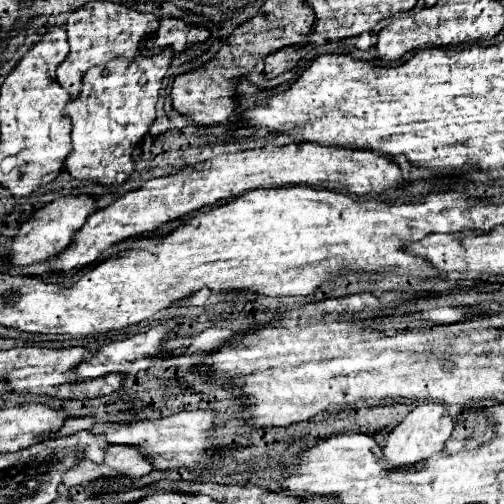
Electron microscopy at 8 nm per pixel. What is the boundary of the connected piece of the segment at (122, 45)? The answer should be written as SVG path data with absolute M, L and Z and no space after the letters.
M88 2L82 8L70 12L66 22L70 52L66 60L56 70L56 80L62 88L70 92L70 96L78 96L82 74L94 64L106 64L116 56L126 56L132 60L138 50L138 42L142 36L154 32L158 28L158 18L150 12L140 12L128 8L124 4L114 2Z

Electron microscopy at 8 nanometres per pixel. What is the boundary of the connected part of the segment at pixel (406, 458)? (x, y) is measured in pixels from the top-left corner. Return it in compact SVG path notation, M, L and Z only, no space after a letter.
M432 402L416 404L410 410L410 414L390 432L388 440L384 442L384 452L390 466L410 466L418 460L426 460L438 454L444 448L444 442L450 438L458 420L460 416L450 416L440 404L432 404Z

